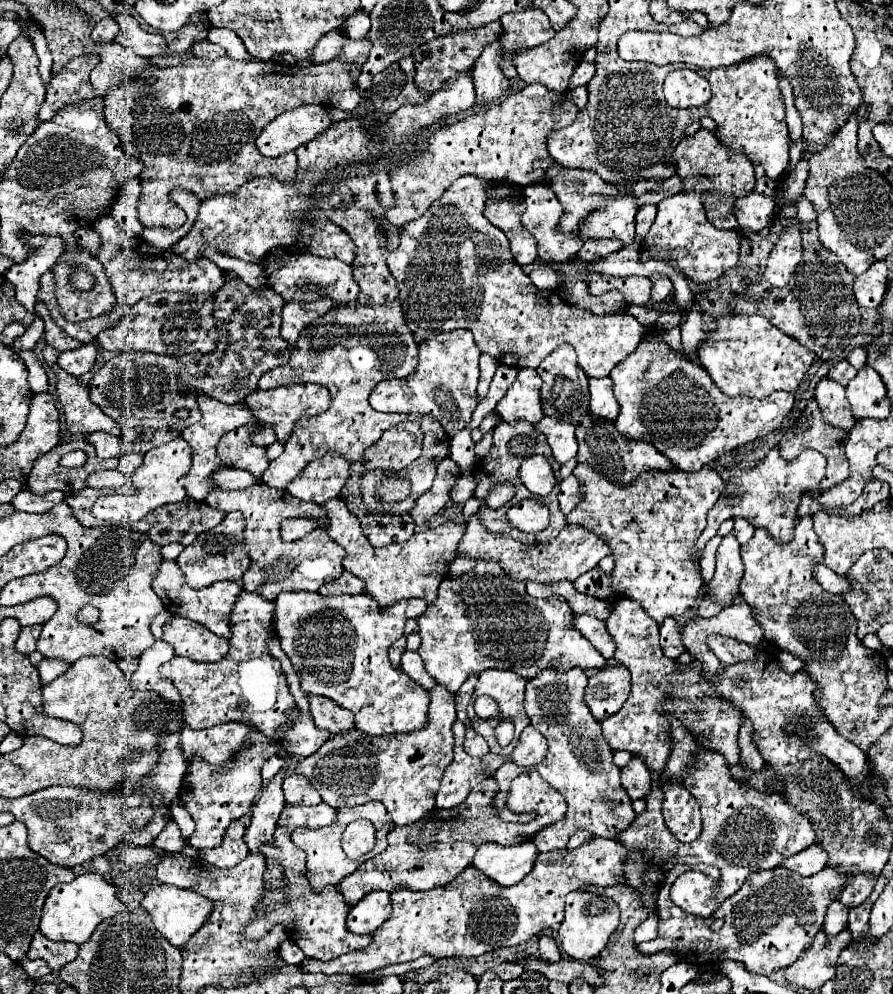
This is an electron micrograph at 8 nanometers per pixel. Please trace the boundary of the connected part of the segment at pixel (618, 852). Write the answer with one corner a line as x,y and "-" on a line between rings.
593,838
577,850
563,848
539,854
529,876
510,888
499,886
477,868
463,870
455,876
453,884
425,890
423,894
411,890
391,892
391,918
375,930
367,948
343,954
329,962
307,958
301,968
307,972
357,976
389,964
409,962
423,954
433,954
435,958
475,958
497,948
517,946
553,924
559,924
569,892
585,886
607,888
617,884
623,884
623,846
607,838

